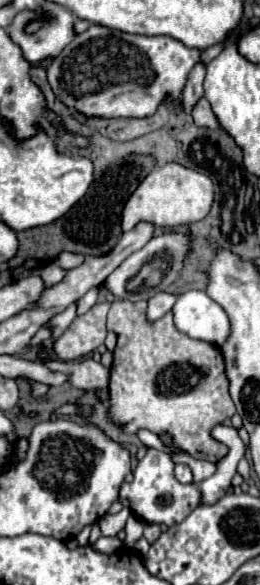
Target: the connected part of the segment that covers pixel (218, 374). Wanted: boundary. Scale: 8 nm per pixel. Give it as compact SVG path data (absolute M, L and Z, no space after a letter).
M117 300L111 304L109 316L107 316L107 330L117 334L117 346L113 352L107 416L113 424L117 424L127 434L137 434L143 428L155 434L169 434L171 446L185 450L193 458L219 462L227 454L227 448L215 442L209 436L209 430L213 424L219 424L221 420L227 420L235 414L235 404L227 390L229 384L225 378L225 362L221 356L221 350L201 340L183 336L183 332L175 328L171 320L171 312L167 312L159 320L149 320L145 312L147 312L145 300L141 302Z

